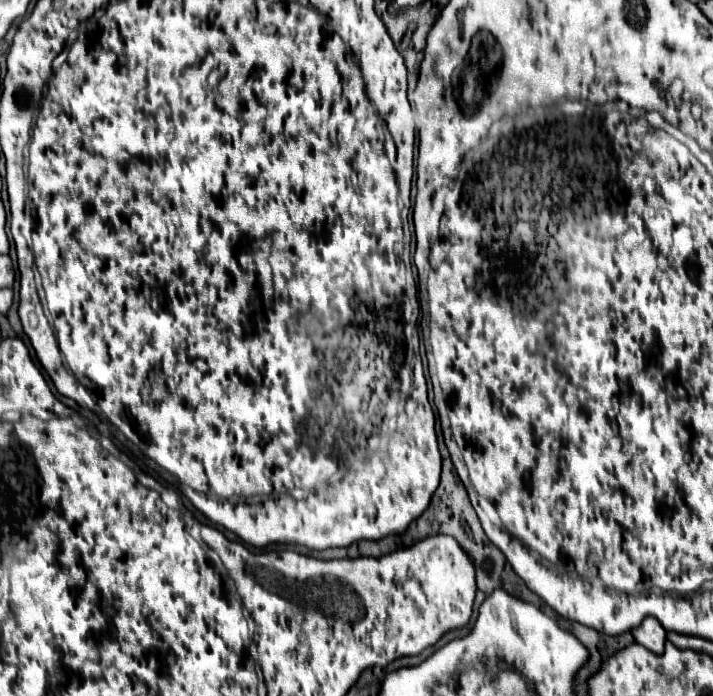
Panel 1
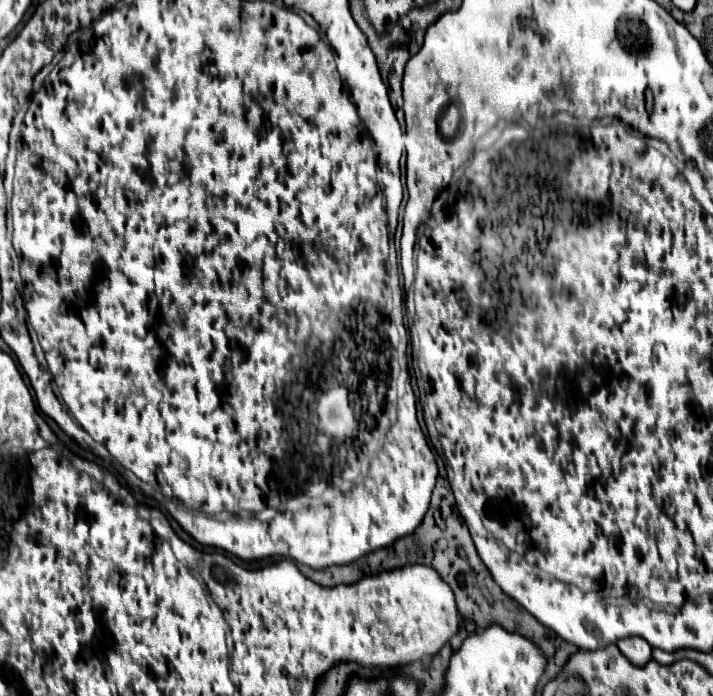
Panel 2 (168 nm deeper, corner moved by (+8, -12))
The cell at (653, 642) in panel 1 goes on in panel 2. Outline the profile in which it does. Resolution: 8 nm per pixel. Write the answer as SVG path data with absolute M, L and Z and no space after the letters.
M628 636L618 640L618 648L636 666L644 666L652 658L652 646L640 636Z

